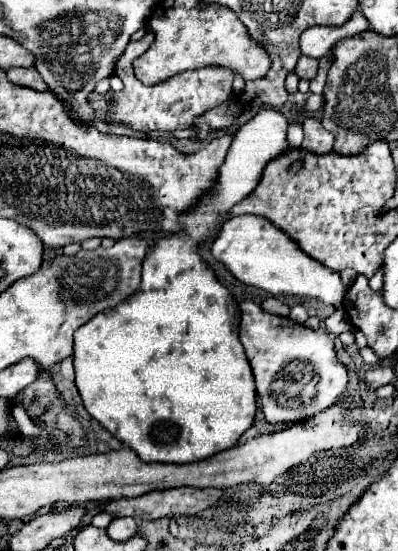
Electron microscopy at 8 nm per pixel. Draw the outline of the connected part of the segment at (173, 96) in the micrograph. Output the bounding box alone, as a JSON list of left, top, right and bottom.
[110,30,236,132]

